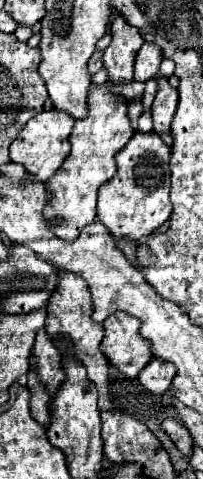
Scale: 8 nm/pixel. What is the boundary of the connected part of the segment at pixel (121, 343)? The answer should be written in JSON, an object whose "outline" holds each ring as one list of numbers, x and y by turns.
{"outline":[[121,312,119,316,113,314,111,318,107,318,103,322,103,328,105,338,99,350,119,372,123,372,129,378,135,378,153,358,151,342,145,340,139,332,141,320]]}

